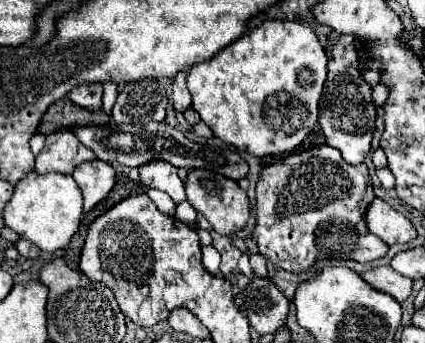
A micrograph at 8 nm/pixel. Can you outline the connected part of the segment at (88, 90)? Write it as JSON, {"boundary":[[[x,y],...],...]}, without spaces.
{"boundary":[[[82,85],[70,91],[70,101],[86,109],[102,109],[102,85]]]}

